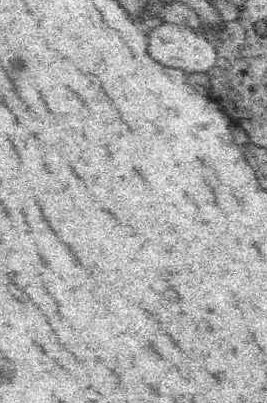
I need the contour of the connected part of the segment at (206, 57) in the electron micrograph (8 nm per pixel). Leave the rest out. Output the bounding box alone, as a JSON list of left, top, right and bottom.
[148,22,219,74]

